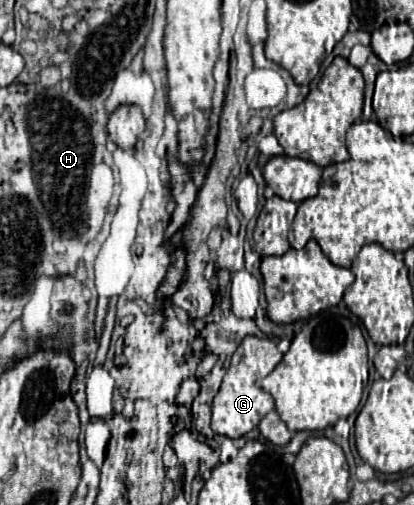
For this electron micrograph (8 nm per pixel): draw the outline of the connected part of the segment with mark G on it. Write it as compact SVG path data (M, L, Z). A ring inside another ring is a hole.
M249 335L249 337L245 337L241 341L241 345L237 347L237 351L231 357L231 365L229 365L225 377L223 377L221 389L217 391L217 395L213 399L211 429L215 433L231 437L231 439L243 437L245 433L249 433L253 427L259 425L263 415L267 415L275 407L273 397L267 391L263 391L257 385L257 381L267 377L277 367L281 357L283 357L281 351L267 337L253 337L253 335Z

